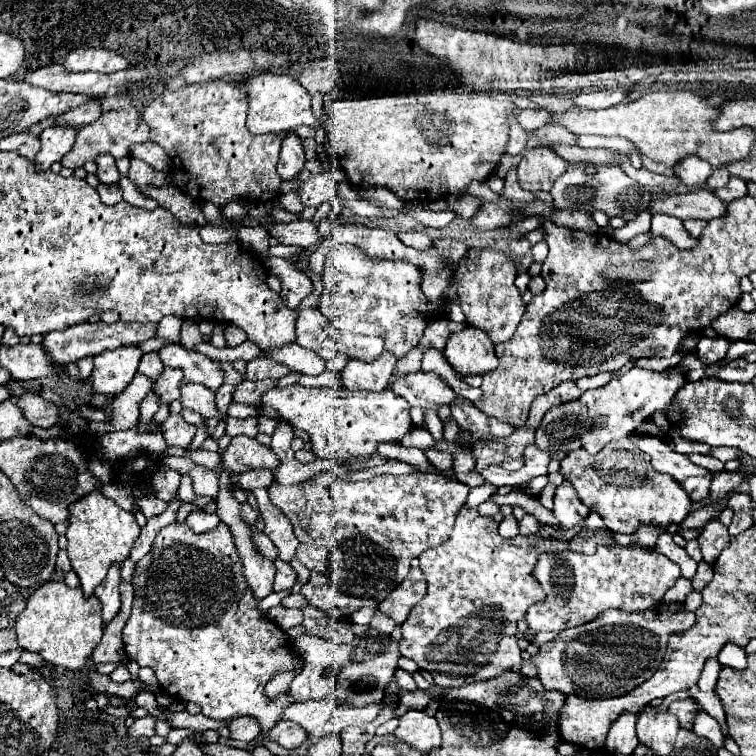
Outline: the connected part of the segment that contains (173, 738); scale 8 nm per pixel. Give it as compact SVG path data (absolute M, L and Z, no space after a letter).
M173 728L171 732L169 732L169 736L167 736L167 742L169 744L179 744L179 742L183 742L185 738L191 738L195 734L195 730L191 730L191 728Z

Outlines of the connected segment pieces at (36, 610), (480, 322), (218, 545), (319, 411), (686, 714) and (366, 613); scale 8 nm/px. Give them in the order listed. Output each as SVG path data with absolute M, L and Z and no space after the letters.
M47 582L31 594L15 630L23 650L37 652L43 660L67 670L85 670L93 648L103 636L101 602L95 596L85 598L79 588L69 588L63 582Z
M471 248L467 258L453 272L453 280L457 282L453 282L445 290L445 300L449 302L455 294L459 294L463 300L463 312L467 322L475 328L485 330L495 344L505 342L513 336L517 324L525 314L521 294L513 284L515 276L517 270L513 258L507 252L491 250L491 248Z
M221 522L209 532L195 534L185 524L169 524L157 534L151 552L137 562L133 588L133 610L123 628L125 650L139 666L155 670L157 682L173 700L195 702L203 708L203 714L213 720L253 716L263 730L277 724L281 706L287 706L293 698L285 694L277 700L267 700L263 688L281 670L295 668L299 672L299 662L291 656L291 642L283 636L279 626L257 608L259 600L253 598L245 582L229 526Z
M293 384L265 392L259 404L271 406L277 410L279 418L287 420L293 428L305 430L313 444L311 452L317 458L333 458L337 462L349 458L369 460L379 442L399 442L413 428L409 414L411 406L390 389L373 393L344 387L307 388Z
M685 698L685 700L671 702L671 704L669 704L669 712L679 718L681 728L693 730L693 716L695 716L695 702L693 702L693 700Z
M361 608L361 610L357 610L351 616L351 622L355 622L355 624L369 624L371 618L375 616L375 612L377 612L377 608Z

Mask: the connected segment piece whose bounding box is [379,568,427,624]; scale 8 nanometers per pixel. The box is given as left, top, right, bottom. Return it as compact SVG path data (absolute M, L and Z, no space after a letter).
M411 568L405 582L401 582L401 586L397 586L397 590L379 604L379 610L385 616L393 618L397 624L403 624L413 606L425 596L425 590L427 590L425 576L421 574L419 568Z

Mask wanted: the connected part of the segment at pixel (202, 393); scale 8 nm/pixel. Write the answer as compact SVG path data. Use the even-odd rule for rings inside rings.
M181 382L181 402L185 408L191 408L199 412L203 418L217 418L217 406L215 406L215 394L207 390L205 386Z

